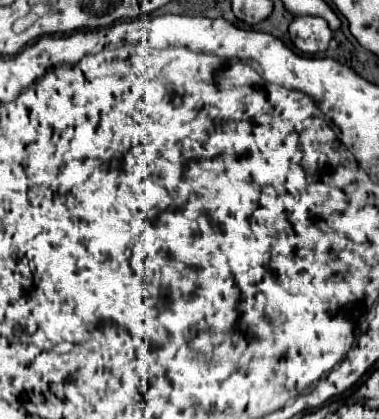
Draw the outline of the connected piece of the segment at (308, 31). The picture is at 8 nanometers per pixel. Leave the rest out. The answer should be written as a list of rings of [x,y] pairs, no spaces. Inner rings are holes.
[[[296,16],[290,24],[290,40],[304,54],[318,54],[328,48],[332,30],[316,16]]]

